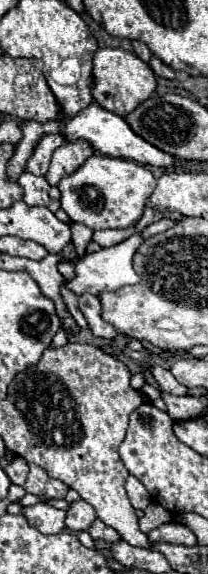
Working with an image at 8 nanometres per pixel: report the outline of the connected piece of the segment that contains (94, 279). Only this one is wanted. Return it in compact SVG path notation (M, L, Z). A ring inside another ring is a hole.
M146 209L144 215L142 215L142 219L140 219L138 225L136 225L136 233L134 233L130 239L126 239L126 241L122 241L122 243L118 243L118 245L114 245L114 247L100 249L100 251L96 251L96 253L86 255L84 259L80 259L80 261L74 265L74 273L76 273L74 279L64 281L64 285L66 285L74 295L84 295L84 293L98 295L98 293L102 293L102 291L116 291L116 289L120 289L120 287L124 287L124 285L136 285L136 283L140 281L140 275L132 269L132 255L134 255L134 251L138 249L138 245L142 243L140 231L142 231L146 225L150 225L150 223L162 219L162 217L170 217L170 219L176 219L176 221L178 221L178 213L176 213L176 211L150 211L150 209Z

